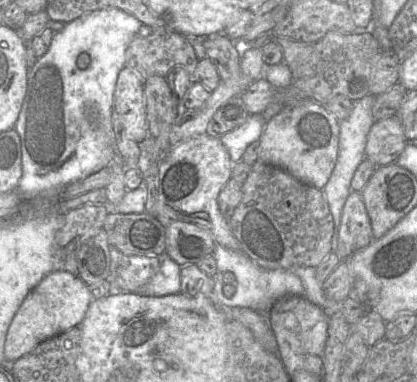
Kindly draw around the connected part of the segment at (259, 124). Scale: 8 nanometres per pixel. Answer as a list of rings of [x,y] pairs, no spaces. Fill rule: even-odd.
[[[251,114],[241,126],[219,137],[233,164],[241,161],[250,144],[259,141],[265,125],[261,114]]]

